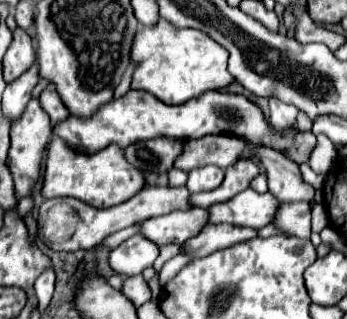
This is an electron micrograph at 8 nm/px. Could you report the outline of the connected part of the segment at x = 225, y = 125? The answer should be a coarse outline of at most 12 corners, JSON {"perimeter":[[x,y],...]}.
{"perimeter":[[129,89],[91,117],[53,127],[95,153],[139,139],[229,133],[305,163],[311,131],[275,137],[243,95],[205,93],[163,105]]}

